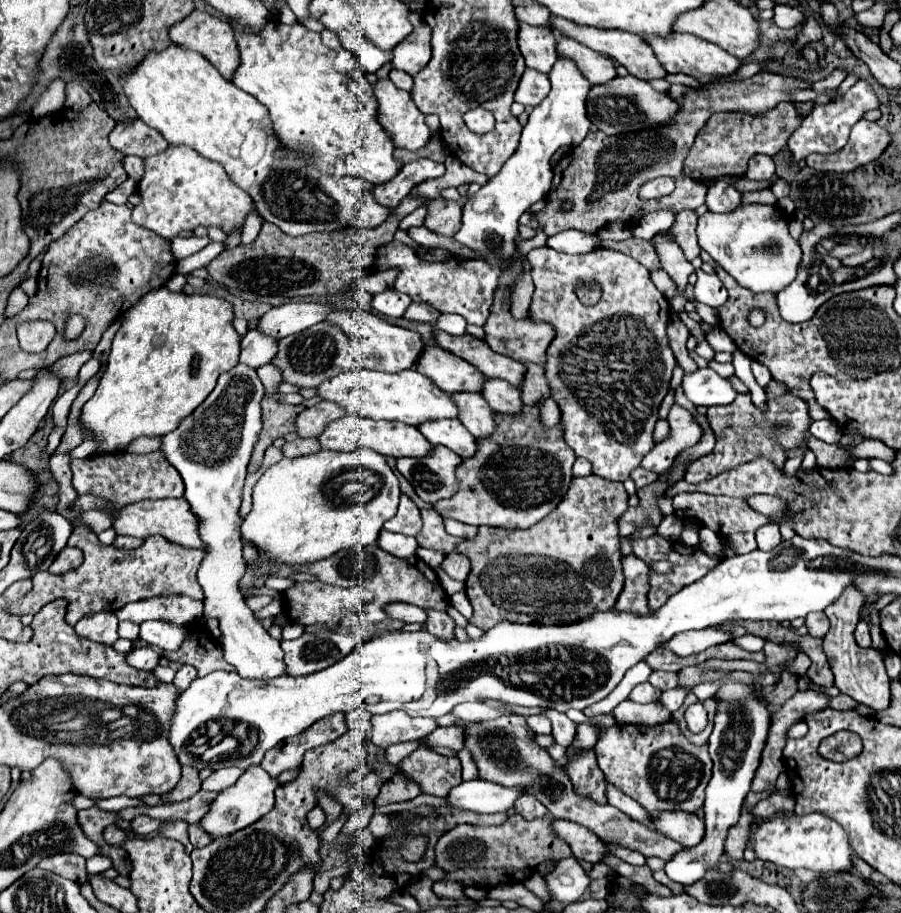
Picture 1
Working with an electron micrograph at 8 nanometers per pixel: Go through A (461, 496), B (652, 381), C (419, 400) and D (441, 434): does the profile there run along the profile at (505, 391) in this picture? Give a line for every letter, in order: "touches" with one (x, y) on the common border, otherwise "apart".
A: touches (511, 412)
B: apart
C: apart
D: apart

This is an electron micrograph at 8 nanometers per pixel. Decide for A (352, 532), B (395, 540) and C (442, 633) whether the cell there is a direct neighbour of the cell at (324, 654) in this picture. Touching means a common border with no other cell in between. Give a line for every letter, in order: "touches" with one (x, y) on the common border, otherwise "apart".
A: apart
B: apart
C: apart

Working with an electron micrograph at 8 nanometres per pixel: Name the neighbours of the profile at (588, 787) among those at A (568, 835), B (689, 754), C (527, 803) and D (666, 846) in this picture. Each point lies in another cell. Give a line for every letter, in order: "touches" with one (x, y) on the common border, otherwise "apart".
A: apart
B: touches (600, 768)
C: apart
D: touches (579, 792)

